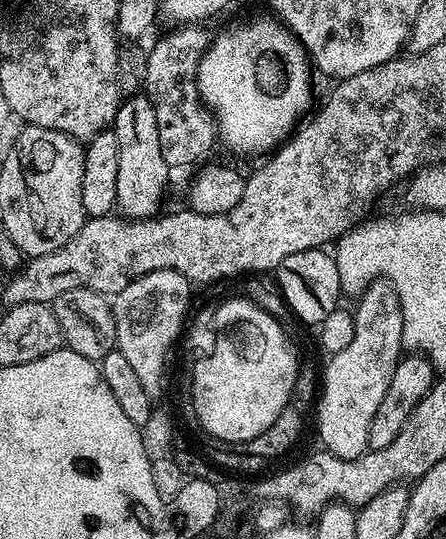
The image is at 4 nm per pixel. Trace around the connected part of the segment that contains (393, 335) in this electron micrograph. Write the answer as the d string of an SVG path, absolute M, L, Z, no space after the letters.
M374 280L368 288L357 297L354 305L355 329L353 342L341 350L341 354L330 357L323 372L323 397L319 400L319 440L324 449L332 452L337 458L352 460L368 451L369 422L373 422L373 414L377 414L377 406L381 406L381 398L385 398L385 390L389 390L389 381L393 379L393 370L397 370L403 346L403 319L401 318L401 302L395 293L395 287L385 280Z

